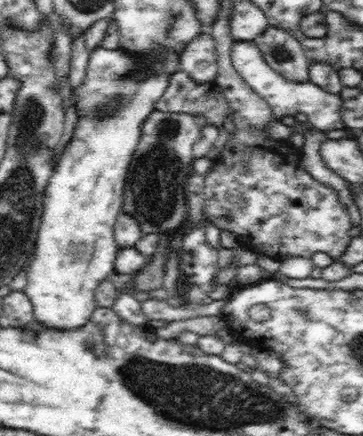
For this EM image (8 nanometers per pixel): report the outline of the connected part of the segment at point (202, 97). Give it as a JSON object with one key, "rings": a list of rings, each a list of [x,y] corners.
{"rings":[[[177,70],[170,76],[170,84],[154,104],[160,112],[180,112],[206,118],[207,124],[224,126],[224,120],[232,117],[232,108],[216,82],[197,83],[187,72]]]}

